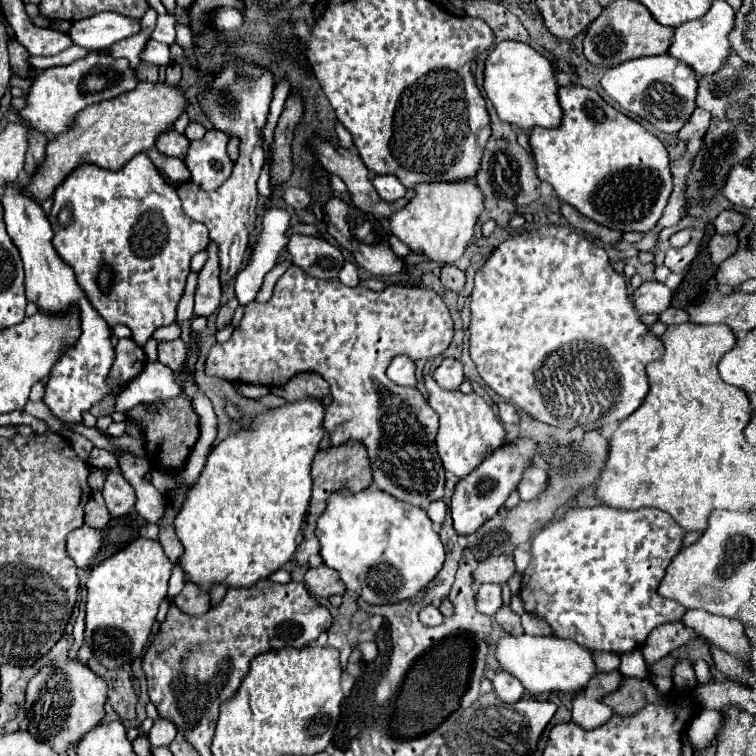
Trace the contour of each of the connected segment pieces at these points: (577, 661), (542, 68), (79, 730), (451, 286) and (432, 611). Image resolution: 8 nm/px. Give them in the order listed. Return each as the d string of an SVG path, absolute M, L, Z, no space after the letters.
M501 636L495 644L495 660L501 670L515 676L529 694L541 692L579 692L587 686L591 676L597 674L591 652L573 640L549 636Z
M519 40L497 42L485 60L483 88L503 122L517 124L527 130L533 126L555 128L561 122L563 112L557 98L559 84L555 80L553 66L529 44L521 44Z
M67 660L61 666L55 666L55 662L49 662L31 678L27 686L25 712L29 718L29 734L39 742L47 742L55 752L65 754L103 720L105 700L105 680L93 674L85 664L79 660Z
M445 264L443 270L441 270L441 284L447 290L459 292L465 284L465 274L455 264Z
M427 606L419 612L419 620L427 626L439 626L443 622L443 614L435 606Z

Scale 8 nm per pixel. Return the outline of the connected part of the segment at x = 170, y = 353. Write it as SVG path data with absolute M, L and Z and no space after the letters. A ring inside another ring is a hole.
M177 338L173 342L161 342L159 344L159 362L169 366L173 372L181 370L185 356L187 356L187 346L181 338Z

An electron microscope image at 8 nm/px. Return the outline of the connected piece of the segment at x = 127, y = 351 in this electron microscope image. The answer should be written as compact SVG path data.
M121 338L115 346L115 362L109 370L109 388L113 390L111 396L117 396L119 388L125 388L133 378L137 378L145 364L147 356L143 348L131 338Z

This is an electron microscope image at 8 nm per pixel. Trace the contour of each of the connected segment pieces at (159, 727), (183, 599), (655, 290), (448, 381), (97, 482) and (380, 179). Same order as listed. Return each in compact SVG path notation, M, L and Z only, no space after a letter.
M157 718L157 720L155 720L155 724L153 724L153 728L149 730L147 738L149 738L151 746L169 746L169 744L173 742L175 734L177 734L175 724L171 724L169 720Z
M189 580L189 584L185 584L181 594L175 596L175 604L179 610L187 614L203 614L209 610L209 592Z
M647 280L633 292L635 308L641 314L649 314L649 312L661 314L665 308L669 308L671 298L673 298L673 290L669 290L663 282L657 280Z
M443 358L441 364L433 372L435 382L445 390L457 390L459 384L465 380L463 364L455 358Z
M91 468L91 474L89 474L89 486L99 492L103 490L103 482L105 482L105 476L107 476L107 470L101 470L101 468Z
M373 176L373 186L377 194L387 202L405 196L405 186L395 176Z

